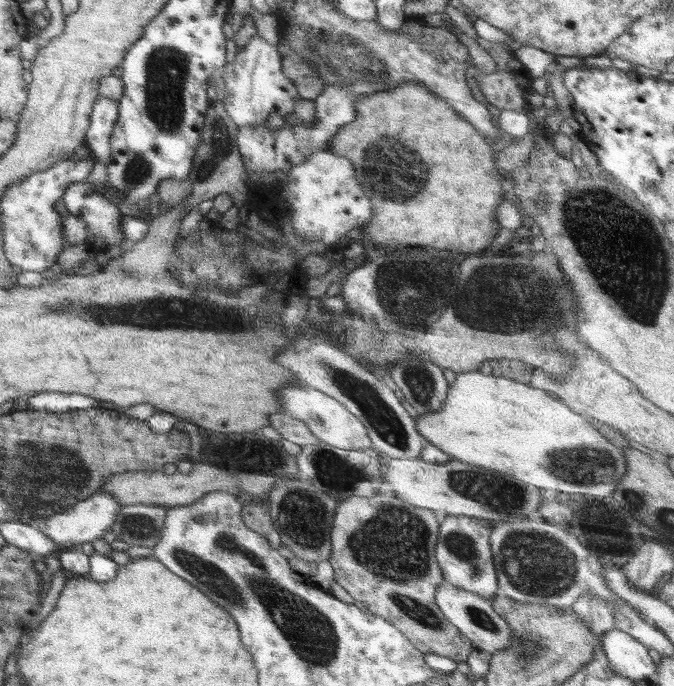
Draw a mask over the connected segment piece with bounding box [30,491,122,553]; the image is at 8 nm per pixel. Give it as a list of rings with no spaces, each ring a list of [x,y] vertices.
[[[99,491],[90,496],[90,498],[70,506],[62,514],[54,514],[50,518],[36,518],[36,520],[30,522],[30,525],[37,530],[42,530],[46,536],[54,540],[57,545],[56,552],[60,553],[64,550],[77,548],[82,543],[100,539],[110,529],[110,526],[116,522],[116,516],[118,516],[120,510],[122,510],[122,503],[112,493]]]

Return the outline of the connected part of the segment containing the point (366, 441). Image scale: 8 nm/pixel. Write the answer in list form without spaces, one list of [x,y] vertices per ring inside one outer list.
[[[301,383],[296,388],[284,390],[282,400],[284,400],[284,408],[286,408],[284,412],[291,418],[304,422],[320,442],[348,450],[362,450],[371,446],[368,430],[362,425],[362,422],[338,400],[324,392]]]

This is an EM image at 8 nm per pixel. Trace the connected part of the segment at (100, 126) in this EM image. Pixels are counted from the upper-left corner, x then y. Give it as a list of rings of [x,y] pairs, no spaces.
[[[104,97],[96,100],[84,142],[94,160],[105,163],[110,161],[110,141],[118,115],[118,101]]]

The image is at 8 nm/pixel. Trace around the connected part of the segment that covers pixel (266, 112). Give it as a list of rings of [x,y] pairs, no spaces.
[[[254,35],[244,48],[238,48],[234,60],[225,63],[215,78],[224,82],[224,108],[238,126],[256,126],[268,120],[272,112],[285,117],[294,112],[296,104],[303,98],[298,95],[296,85],[282,73],[282,56],[276,46],[268,40]]]

